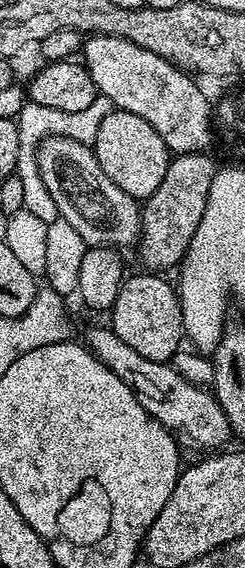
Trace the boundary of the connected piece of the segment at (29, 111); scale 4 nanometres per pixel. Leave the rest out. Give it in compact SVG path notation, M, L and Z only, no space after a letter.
M99 94L94 99L93 104L88 108L81 109L80 112L66 112L61 109L52 109L49 106L38 105L36 102L28 100L24 102L22 109L16 116L18 125L18 136L20 138L20 148L18 149L18 165L16 167L16 178L19 179L21 187L22 208L33 213L45 223L51 223L58 218L56 202L53 201L43 179L41 179L39 162L36 160L36 153L39 143L42 139L49 136L67 136L70 139L81 141L83 144L90 146L94 144L97 131L100 128L101 121L111 110L114 110L111 99Z

